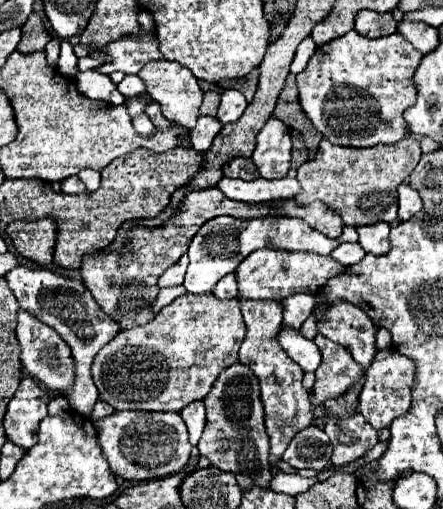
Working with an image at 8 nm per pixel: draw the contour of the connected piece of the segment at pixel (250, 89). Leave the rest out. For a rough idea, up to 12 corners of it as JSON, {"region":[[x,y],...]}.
{"region":[[259,70],[239,80],[221,82],[221,88],[239,90],[251,102],[257,90]]}

